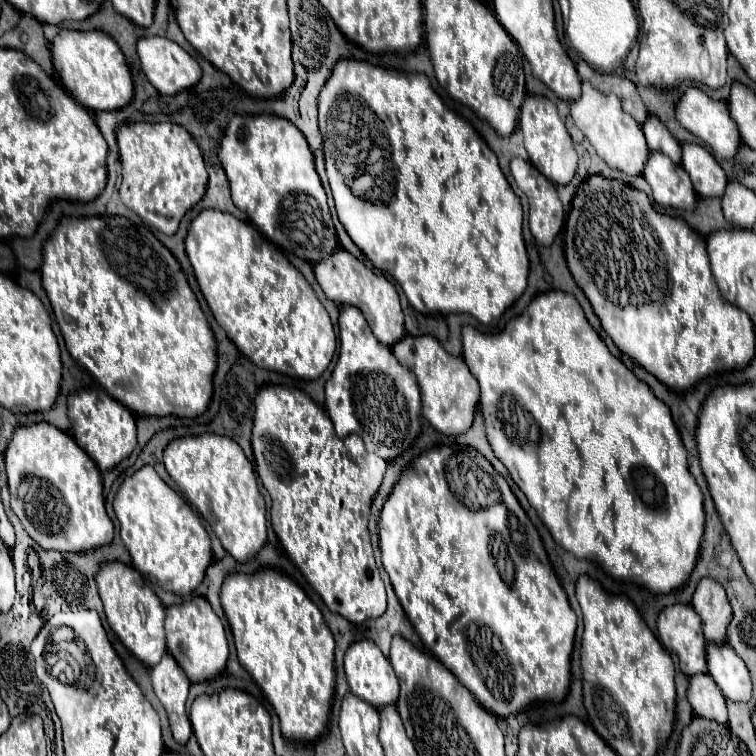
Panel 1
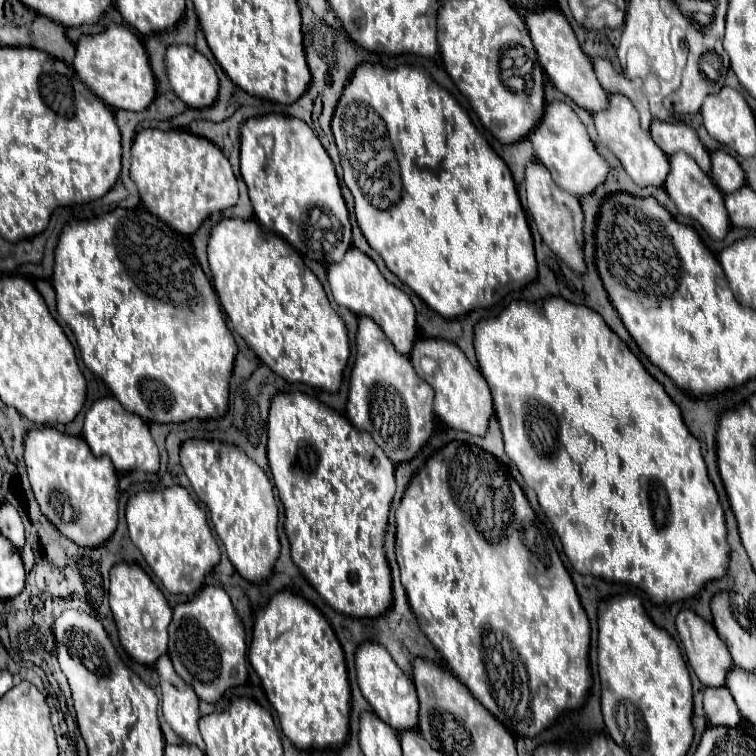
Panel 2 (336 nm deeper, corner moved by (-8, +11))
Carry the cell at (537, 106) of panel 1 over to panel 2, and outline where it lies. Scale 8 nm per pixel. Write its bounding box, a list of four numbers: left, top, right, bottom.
[528,100,608,198]

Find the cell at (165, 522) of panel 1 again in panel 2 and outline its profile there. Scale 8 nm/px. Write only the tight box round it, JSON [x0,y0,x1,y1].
[126,486,220,594]

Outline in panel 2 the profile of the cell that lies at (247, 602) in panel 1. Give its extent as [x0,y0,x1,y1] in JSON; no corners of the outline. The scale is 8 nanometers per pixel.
[248,590,350,750]

